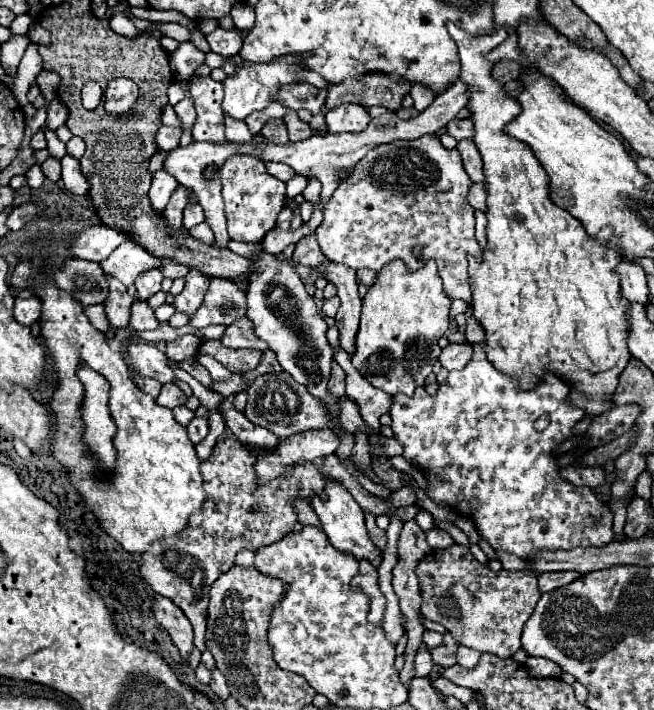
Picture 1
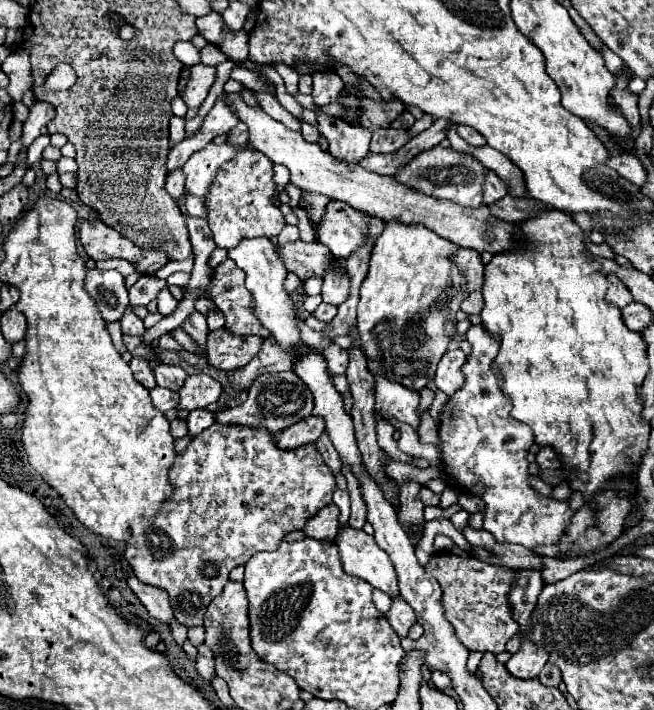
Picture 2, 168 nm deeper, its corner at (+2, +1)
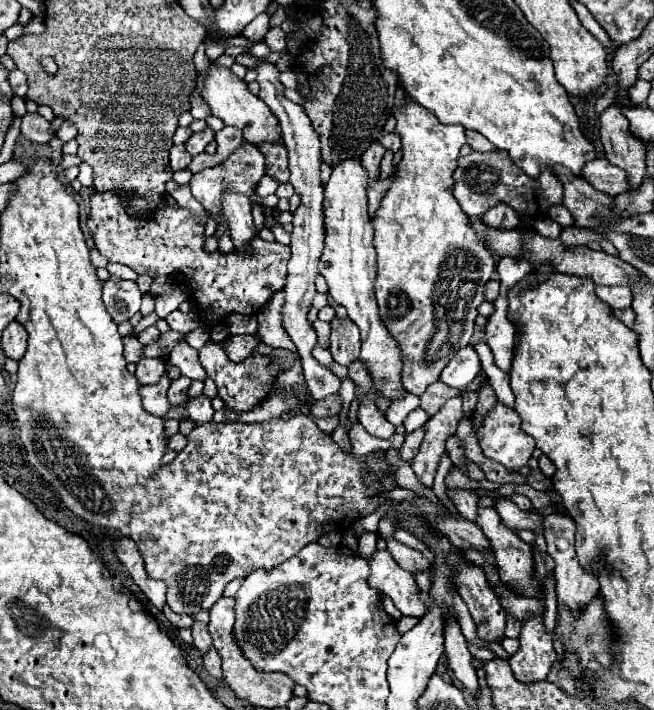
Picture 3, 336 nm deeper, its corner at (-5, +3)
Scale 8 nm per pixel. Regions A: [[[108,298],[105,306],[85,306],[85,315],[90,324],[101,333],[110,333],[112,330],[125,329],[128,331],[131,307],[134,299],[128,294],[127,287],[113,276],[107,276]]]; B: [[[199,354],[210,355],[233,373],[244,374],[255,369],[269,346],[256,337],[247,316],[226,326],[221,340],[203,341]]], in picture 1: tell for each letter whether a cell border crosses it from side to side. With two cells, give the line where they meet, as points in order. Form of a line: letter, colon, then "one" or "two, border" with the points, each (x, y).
A: two, border (105, 306), (107, 321), (114, 329)
B: two, border (221, 340), (225, 346), (257, 348), (262, 352)

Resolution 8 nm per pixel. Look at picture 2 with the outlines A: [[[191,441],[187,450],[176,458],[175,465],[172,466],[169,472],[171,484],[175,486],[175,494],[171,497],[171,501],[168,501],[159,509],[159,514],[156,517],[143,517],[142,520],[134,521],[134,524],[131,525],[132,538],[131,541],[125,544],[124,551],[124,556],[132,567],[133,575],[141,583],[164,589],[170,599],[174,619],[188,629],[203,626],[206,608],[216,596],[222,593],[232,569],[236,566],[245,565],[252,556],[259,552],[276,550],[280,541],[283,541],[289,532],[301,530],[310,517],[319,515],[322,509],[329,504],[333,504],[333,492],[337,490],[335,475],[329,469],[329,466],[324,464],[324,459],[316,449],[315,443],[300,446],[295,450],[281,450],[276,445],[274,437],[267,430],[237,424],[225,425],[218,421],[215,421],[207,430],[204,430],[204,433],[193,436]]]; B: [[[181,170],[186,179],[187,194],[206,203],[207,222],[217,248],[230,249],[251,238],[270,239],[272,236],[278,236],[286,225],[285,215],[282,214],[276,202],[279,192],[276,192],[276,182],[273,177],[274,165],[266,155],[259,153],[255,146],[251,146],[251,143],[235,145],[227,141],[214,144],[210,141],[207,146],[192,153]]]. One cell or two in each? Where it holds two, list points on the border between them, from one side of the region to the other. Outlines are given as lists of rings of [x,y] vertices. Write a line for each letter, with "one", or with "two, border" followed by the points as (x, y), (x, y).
A: one
B: two, border (258, 153), (241, 152), (226, 161), (211, 184), (206, 202)

